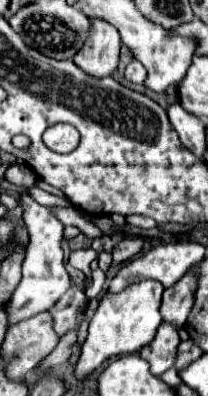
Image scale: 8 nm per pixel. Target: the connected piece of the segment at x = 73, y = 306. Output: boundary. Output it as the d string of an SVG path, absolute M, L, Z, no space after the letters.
M71 286L51 308L51 314L55 318L55 330L59 336L63 336L67 330L75 328L81 322L83 316L77 316L81 306L85 306L85 292L79 286Z

